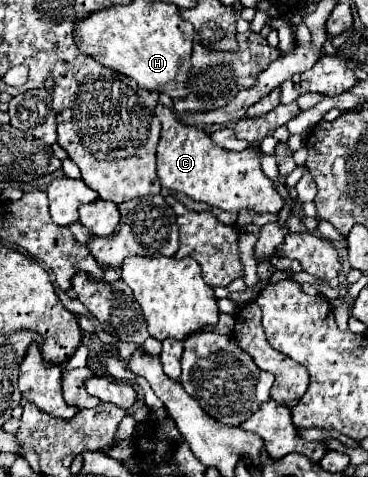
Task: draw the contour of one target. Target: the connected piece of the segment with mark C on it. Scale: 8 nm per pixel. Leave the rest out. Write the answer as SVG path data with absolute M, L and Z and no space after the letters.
M157 104L155 112L163 126L161 140L157 146L157 174L165 188L185 192L193 200L205 202L227 212L253 208L259 214L279 214L285 202L273 188L273 182L265 176L261 168L261 156L255 148L249 146L241 152L221 150L221 146L213 146L211 136L207 132L183 124L163 104Z

